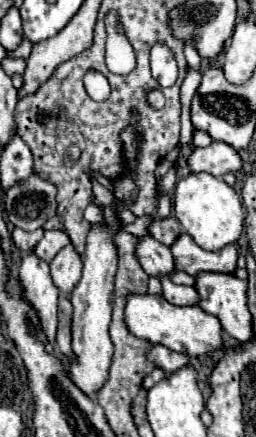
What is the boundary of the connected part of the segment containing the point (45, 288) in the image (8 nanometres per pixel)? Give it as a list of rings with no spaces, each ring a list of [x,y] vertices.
[[[32,253],[24,257],[18,267],[18,283],[22,289],[24,301],[32,305],[40,317],[40,325],[44,335],[50,339],[48,353],[54,351],[54,335],[56,335],[56,311],[58,311],[58,289],[52,283],[50,269],[46,261],[40,261]]]

